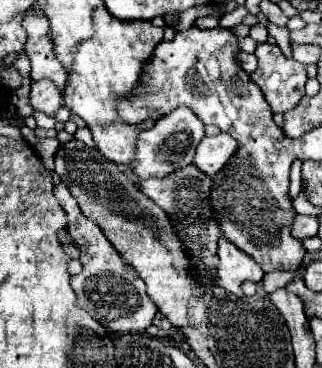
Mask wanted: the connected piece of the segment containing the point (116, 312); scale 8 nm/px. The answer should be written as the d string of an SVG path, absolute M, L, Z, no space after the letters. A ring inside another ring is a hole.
M58 185L54 189L54 195L68 217L68 233L74 239L74 245L80 249L80 263L82 273L70 277L70 285L78 297L78 305L86 309L100 325L104 325L108 331L144 331L148 325L152 325L152 319L158 311L156 303L148 297L144 281L138 277L138 273L122 261L122 257L116 253L116 249L110 245L110 241L104 237L100 227L96 227L90 219L86 219L80 213L80 207L76 199L70 195L70 191L64 185Z

